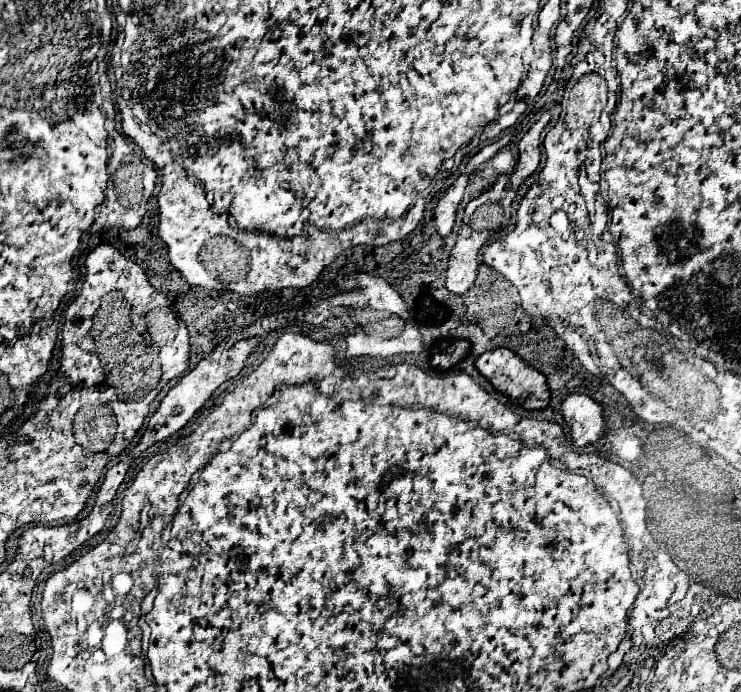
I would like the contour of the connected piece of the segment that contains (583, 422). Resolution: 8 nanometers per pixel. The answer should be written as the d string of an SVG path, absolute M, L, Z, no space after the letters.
M570 394L562 402L560 412L572 430L572 442L576 446L594 444L606 434L604 408L602 408L602 404L594 402L588 396Z

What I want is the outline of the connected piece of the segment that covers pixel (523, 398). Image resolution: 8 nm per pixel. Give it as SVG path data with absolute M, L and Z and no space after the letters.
M496 348L492 352L484 352L476 360L476 368L482 376L486 376L502 394L506 394L514 404L526 408L526 410L544 410L550 404L550 388L546 384L546 376L526 364L518 354L514 354L508 348Z

